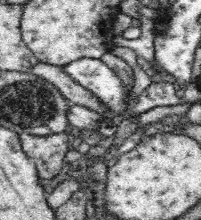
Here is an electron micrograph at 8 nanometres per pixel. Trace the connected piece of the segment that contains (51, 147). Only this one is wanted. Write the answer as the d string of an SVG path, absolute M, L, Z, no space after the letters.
M64 132L49 136L20 135L22 149L36 164L39 178L53 178L61 170L63 156L69 150L68 138Z

